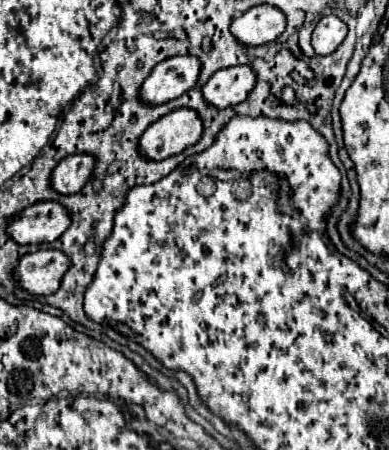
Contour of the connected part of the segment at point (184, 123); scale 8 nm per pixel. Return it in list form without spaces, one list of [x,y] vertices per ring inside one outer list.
[[[177,109],[151,123],[139,137],[139,153],[149,161],[163,161],[201,139],[201,119],[189,109]]]

